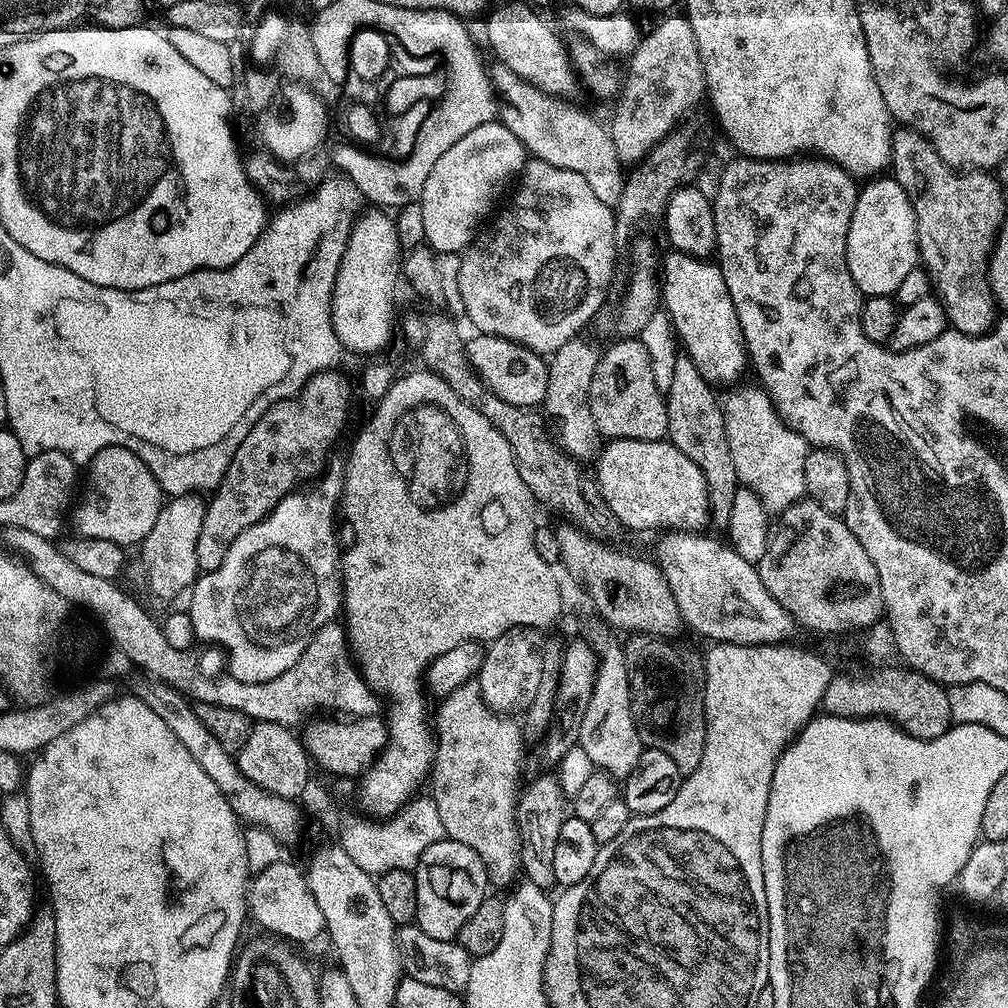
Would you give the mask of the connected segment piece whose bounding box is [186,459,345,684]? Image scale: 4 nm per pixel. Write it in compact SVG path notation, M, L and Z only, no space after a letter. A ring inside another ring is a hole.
M343 459L331 460L327 461L322 475L315 481L316 488L305 487L303 490L289 492L287 496L283 496L278 502L278 506L274 506L271 514L261 518L254 526L250 526L250 530L242 530L242 534L238 534L238 538L234 538L230 550L226 550L226 559L222 561L222 566L218 566L218 570L203 573L190 589L192 601L186 604L186 610L194 624L197 641L207 642L209 645L219 646L223 649L234 665L234 675L238 678L238 682L261 684L262 682L270 682L270 678L278 678L278 674L286 674L286 670L290 670L290 666L294 666L294 662L298 662L298 658L302 658L306 646L314 638L316 631L322 626L333 623L341 611L342 544L340 548L340 540L336 537L336 516L338 520L338 509L341 507L344 495L345 461Z

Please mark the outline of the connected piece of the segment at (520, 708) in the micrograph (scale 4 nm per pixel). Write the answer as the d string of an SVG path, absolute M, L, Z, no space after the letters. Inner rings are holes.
M517 626L487 645L478 679L482 698L495 712L523 713L534 702L540 680L546 675L544 660L540 657L544 640L540 636L543 635L537 629Z

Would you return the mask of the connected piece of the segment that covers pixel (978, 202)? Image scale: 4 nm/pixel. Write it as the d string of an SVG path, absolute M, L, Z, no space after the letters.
M900 126L893 131L892 134L892 162L890 165L891 179L898 182L898 186L902 186L902 190L906 190L906 198L910 198L910 206L914 210L914 218L916 219L916 247L918 249L918 260L922 265L924 272L928 275L928 281L932 284L932 292L937 300L940 301L944 316L948 319L951 331L961 332L967 336L982 336L985 332L993 327L994 321L998 316L998 309L992 298L992 291L988 286L988 257L991 255L992 247L996 243L996 234L999 232L1002 222L1006 219L1004 212L1004 192L1000 189L1000 184L995 180L995 175L989 174L984 170L957 170L950 167L946 162L942 162L942 158L938 158L938 154L934 150L932 143L925 138L921 132L916 132L912 128Z

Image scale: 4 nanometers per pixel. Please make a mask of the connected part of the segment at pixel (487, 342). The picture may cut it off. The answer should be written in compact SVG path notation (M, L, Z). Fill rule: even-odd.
M476 334L467 341L468 360L484 385L510 406L539 409L546 398L548 360L543 355L501 336Z

